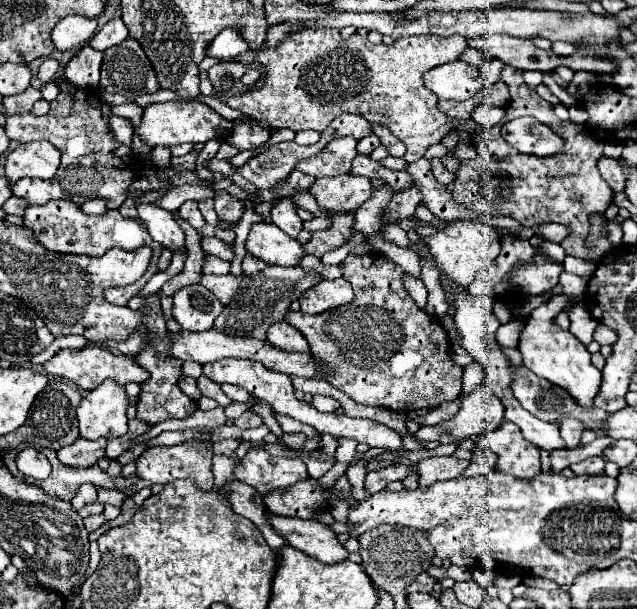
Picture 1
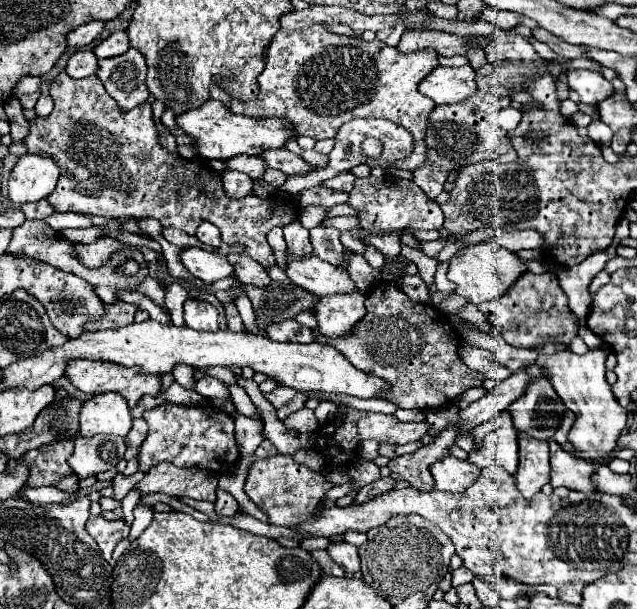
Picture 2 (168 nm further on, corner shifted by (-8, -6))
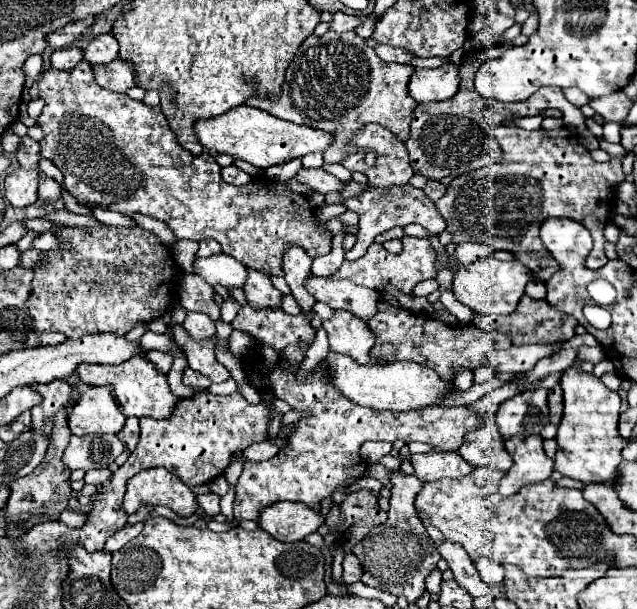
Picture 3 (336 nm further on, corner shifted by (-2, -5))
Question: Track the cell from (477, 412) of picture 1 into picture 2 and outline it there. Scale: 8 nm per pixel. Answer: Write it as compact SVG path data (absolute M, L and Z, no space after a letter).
M501 411L497 417L477 425L477 429L473 431L473 441L475 441L475 449L469 453L469 461L473 465L477 465L479 469L499 465L509 473L517 471L517 457L519 457L517 455L517 429L513 429L513 421L507 411Z

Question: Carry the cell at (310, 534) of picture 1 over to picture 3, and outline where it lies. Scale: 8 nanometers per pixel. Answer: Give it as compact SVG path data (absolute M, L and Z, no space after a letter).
M347 554L345 560L343 560L343 576L341 576L343 582L345 582L345 584L359 582L359 580L361 580L361 574L363 574L363 570L361 570L361 566L359 566L357 556Z

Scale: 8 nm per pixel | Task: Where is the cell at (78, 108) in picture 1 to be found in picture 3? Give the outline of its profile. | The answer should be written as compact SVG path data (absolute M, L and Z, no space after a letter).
M85 60L67 72L49 68L41 74L37 86L39 96L45 102L45 108L37 118L37 126L45 134L45 138L39 142L41 156L51 160L63 172L63 188L79 204L87 204L91 208L101 206L103 210L125 216L145 214L157 218L165 222L179 240L215 238L225 254L269 276L283 274L281 258L287 244L307 248L311 258L323 256L331 250L331 232L315 224L315 208L307 204L305 196L291 192L285 182L275 182L269 178L253 178L247 186L225 184L219 174L219 164L207 152L193 156L177 142L161 112L161 106L147 106L131 100L127 94L103 90L95 84L91 64Z

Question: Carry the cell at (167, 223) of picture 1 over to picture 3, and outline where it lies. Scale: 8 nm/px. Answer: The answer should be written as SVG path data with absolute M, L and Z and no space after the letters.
M213 254L209 258L195 258L193 262L195 274L203 276L211 286L221 284L221 286L243 286L243 280L247 278L245 266L231 258L221 254Z

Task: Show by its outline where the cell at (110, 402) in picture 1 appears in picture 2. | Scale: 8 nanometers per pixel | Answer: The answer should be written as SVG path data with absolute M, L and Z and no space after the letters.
M115 391L89 397L81 407L81 435L93 437L99 433L111 433L125 437L131 429L131 413L125 397Z

